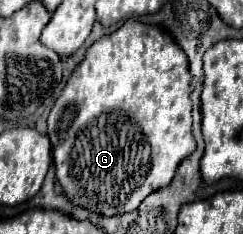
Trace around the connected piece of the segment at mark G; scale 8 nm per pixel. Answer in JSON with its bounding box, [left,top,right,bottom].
[47,19,195,217]

